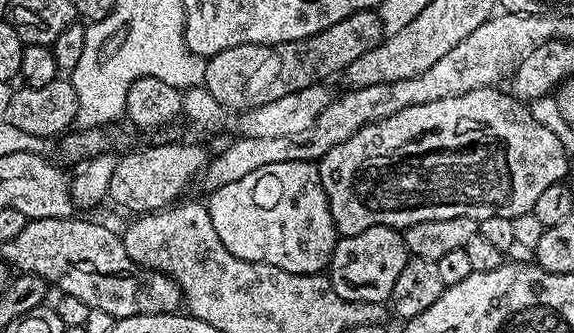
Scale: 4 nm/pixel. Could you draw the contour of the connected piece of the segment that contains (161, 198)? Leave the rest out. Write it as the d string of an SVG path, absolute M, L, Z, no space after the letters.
M150 145L147 149L138 149L135 153L121 154L116 163L116 171L112 171L109 200L115 201L122 209L131 209L131 214L156 213L160 209L173 206L178 197L190 185L190 180L197 178L208 164L208 153L198 145Z

